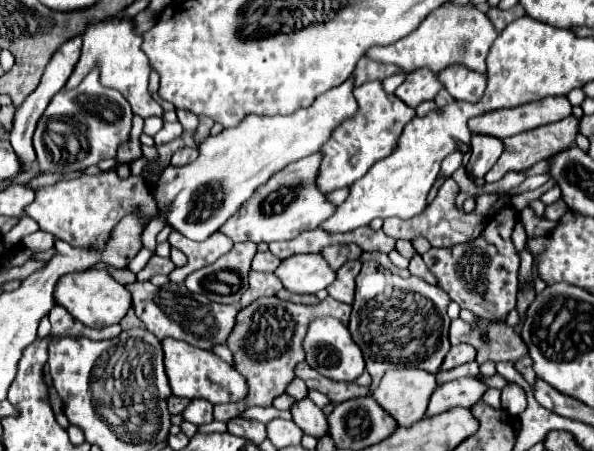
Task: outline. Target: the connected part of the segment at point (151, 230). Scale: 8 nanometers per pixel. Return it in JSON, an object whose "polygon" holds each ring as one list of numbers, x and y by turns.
{"polygon":[[165,215,154,218,145,228,141,240,145,247,147,247,153,255,156,254,156,236,167,224]]}

